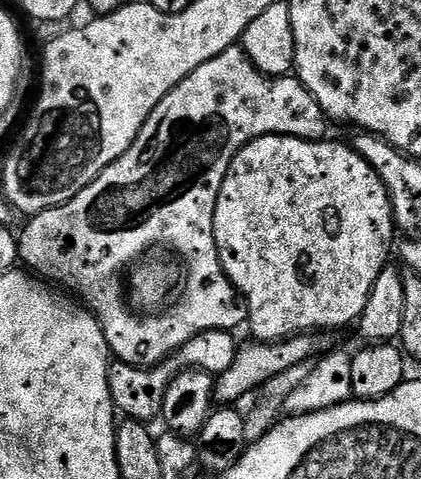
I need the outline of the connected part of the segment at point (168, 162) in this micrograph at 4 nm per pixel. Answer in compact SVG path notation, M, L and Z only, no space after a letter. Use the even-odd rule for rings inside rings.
M234 47L223 51L223 55L215 55L215 59L191 71L183 83L167 94L159 107L151 111L147 123L143 123L135 143L131 143L127 152L109 164L92 183L83 187L75 199L32 214L26 220L29 222L19 233L17 242L20 264L50 282L58 281L53 282L58 286L66 285L61 287L79 299L80 304L101 324L110 354L116 360L140 369L150 369L160 361L166 361L185 346L187 339L193 339L200 333L216 329L237 331L240 325L242 328L248 322L249 309L244 297L225 274L215 243L213 224L219 187L223 187L223 179L235 155L255 139L298 137L304 141L320 141L326 136L325 125L325 112L296 76L269 77L257 70L244 49ZM156 245L178 253L176 256L183 266L183 288L177 302L174 300L160 311L142 315L127 304L127 285L123 274L150 251L156 250L153 249Z

